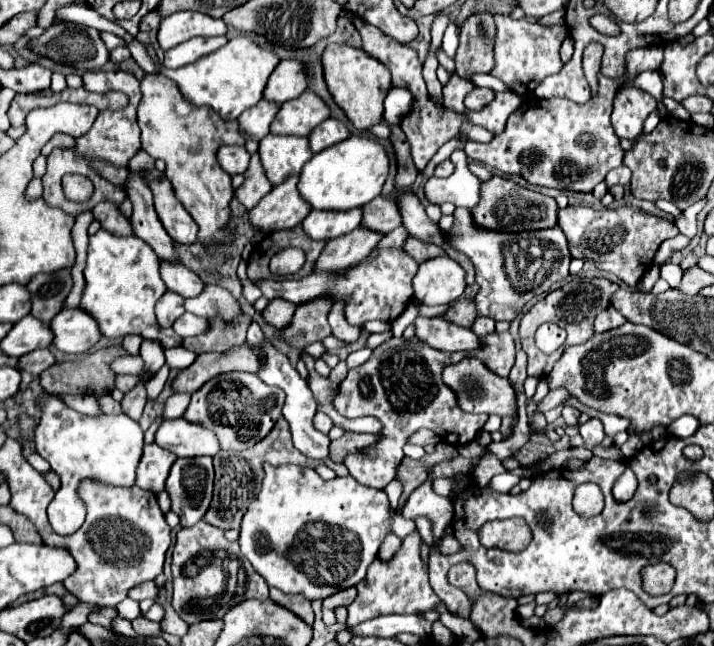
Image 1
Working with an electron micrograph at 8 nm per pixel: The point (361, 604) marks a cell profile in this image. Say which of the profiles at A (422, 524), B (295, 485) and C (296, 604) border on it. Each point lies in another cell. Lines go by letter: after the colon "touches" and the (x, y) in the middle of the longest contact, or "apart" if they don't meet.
A: touches (419, 536)
B: touches (366, 571)
C: apart

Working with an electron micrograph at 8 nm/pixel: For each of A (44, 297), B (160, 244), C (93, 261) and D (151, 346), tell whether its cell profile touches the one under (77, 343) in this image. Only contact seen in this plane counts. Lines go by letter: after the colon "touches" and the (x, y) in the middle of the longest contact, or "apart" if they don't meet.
A: touches (56, 315)
B: apart
C: touches (93, 318)
D: apart

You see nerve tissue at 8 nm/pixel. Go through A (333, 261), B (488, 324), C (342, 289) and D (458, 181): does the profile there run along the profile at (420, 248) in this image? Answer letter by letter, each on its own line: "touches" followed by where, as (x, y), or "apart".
A: apart
B: apart
C: touches (410, 255)
D: apart

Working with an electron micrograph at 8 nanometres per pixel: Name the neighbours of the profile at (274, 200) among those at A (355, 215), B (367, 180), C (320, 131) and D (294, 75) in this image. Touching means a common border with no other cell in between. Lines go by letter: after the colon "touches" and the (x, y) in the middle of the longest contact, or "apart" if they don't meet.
A: touches (306, 216)
B: touches (300, 195)
C: apart
D: apart

